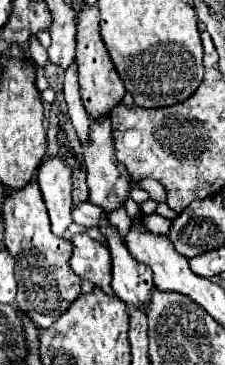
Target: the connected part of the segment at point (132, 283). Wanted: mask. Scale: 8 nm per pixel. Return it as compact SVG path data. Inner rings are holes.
M102 215L100 221L102 235L108 237L108 249L112 253L112 289L118 299L122 299L128 307L136 307L140 311L148 311L150 295L154 289L152 271L146 265L138 263L128 249L124 247L118 231L108 223L108 215Z

